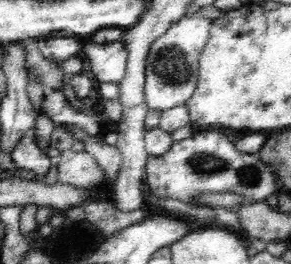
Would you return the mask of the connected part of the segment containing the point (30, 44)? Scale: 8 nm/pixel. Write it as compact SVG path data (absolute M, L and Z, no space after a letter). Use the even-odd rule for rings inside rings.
M27 38L19 40L21 46L25 46L25 62L27 68L30 68L39 78L41 84L46 90L62 89L65 71L63 66L57 62L50 61L41 55L38 49L38 38Z

